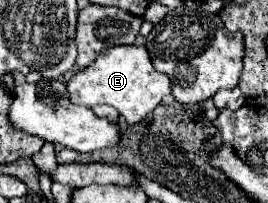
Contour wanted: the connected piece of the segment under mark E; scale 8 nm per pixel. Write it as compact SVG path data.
M111 46L105 48L91 66L73 74L73 78L67 82L67 92L73 104L87 108L109 104L127 120L129 126L135 126L149 112L153 112L167 94L171 94L171 82L165 74L153 68L143 46Z

